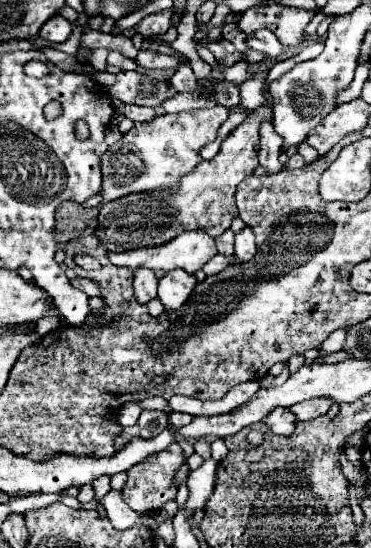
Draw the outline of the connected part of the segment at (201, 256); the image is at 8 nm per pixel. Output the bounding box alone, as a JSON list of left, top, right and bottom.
[107,231,217,273]

